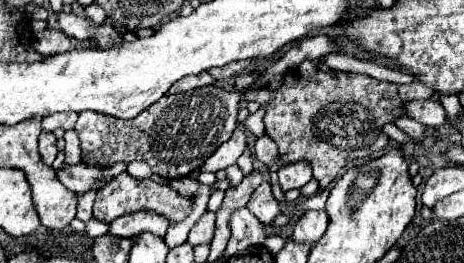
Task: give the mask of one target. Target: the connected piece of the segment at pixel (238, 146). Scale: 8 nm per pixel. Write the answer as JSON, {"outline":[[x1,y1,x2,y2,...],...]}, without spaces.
{"outline":[[239,125,239,127,235,129,235,133,231,135,231,139,225,141,225,143,203,163,201,171,211,171,211,173,215,173,215,171,219,171,219,169,225,169,225,167,233,165,233,163,239,159,239,155,241,155,243,149,245,149,245,133,243,133,243,127]]}

